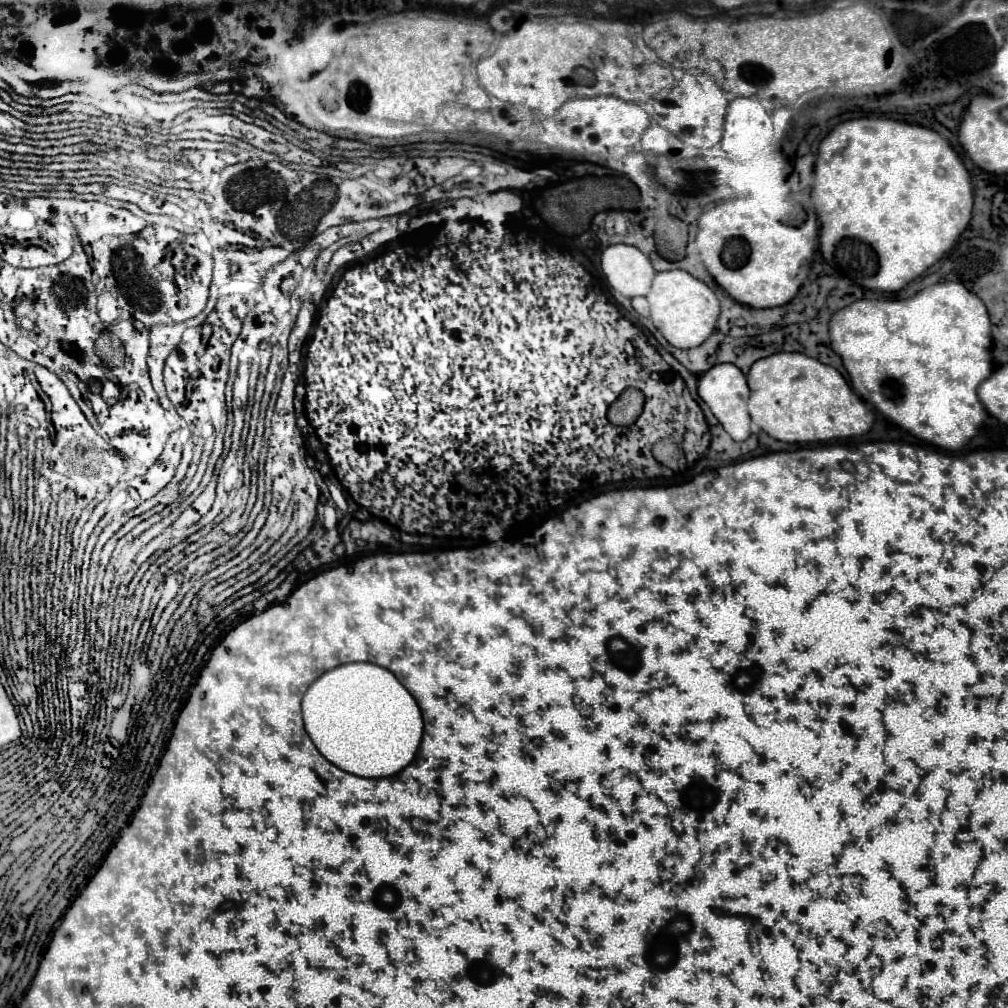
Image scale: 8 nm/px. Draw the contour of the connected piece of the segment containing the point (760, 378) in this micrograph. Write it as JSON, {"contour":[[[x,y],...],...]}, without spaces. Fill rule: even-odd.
{"contour":[[[774,353],[756,361],[748,373],[748,387],[752,391],[748,401],[748,413],[752,421],[760,425],[770,437],[784,443],[812,443],[858,437],[868,433],[874,423],[874,411],[852,391],[842,373],[804,353]]]}

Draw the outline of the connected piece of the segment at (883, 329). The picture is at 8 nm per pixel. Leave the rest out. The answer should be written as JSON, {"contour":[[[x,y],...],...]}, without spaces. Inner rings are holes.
{"contour":[[[936,283],[910,299],[858,299],[832,315],[830,347],[842,357],[854,391],[866,403],[930,445],[948,451],[962,449],[986,419],[976,389],[994,369],[990,315],[986,305],[962,283]]]}

